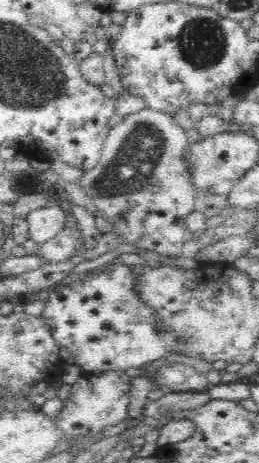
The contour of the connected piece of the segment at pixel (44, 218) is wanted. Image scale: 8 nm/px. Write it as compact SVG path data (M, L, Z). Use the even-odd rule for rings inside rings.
M63 204L34 208L28 211L25 220L28 225L29 244L38 244L54 238L64 228L68 209Z

